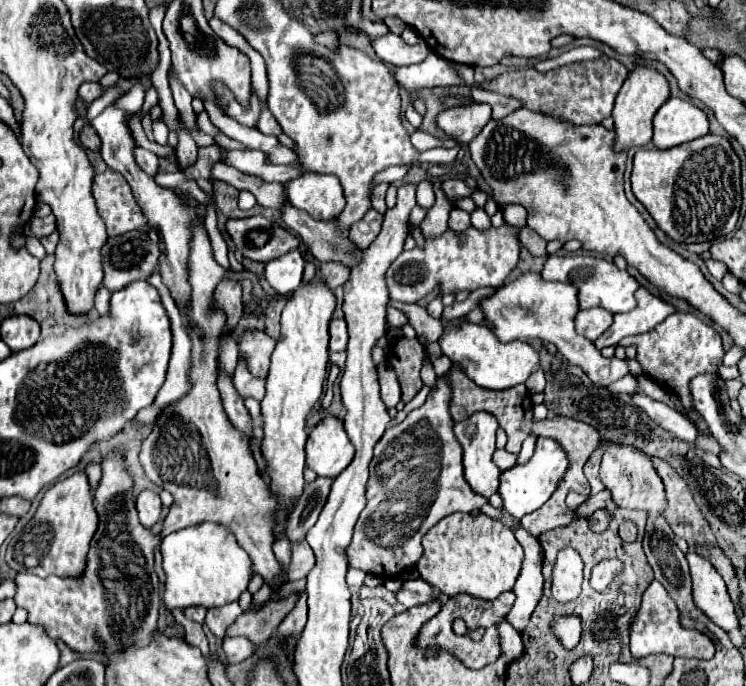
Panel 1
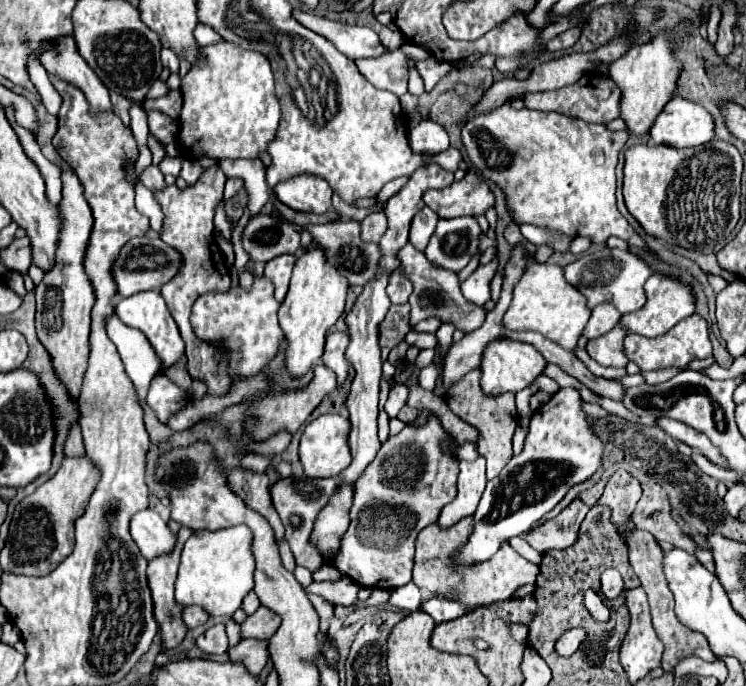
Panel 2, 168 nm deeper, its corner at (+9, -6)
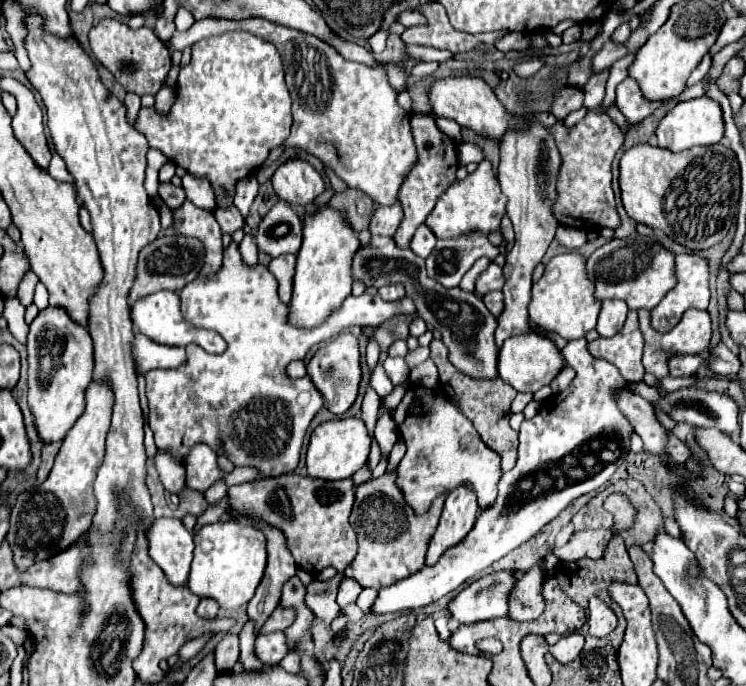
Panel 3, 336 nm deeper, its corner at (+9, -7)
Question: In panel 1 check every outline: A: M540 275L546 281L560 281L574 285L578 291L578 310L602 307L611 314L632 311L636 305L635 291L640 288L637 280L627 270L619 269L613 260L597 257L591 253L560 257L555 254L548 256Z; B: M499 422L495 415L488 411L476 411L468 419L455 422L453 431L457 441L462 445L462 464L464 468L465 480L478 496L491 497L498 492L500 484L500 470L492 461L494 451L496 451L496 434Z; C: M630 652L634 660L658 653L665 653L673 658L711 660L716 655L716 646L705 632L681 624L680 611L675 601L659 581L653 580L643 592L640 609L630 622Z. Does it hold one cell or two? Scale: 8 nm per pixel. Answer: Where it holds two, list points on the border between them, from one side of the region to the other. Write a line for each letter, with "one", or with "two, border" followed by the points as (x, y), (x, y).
A: one
B: one
C: one

